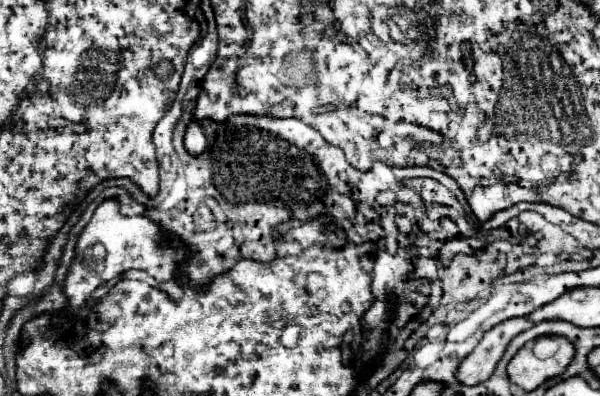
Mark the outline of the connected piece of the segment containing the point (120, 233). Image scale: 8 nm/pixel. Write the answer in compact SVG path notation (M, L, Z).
M112 199L104 201L94 211L92 221L78 239L76 253L76 259L80 259L84 267L80 267L80 271L72 271L70 267L66 279L68 283L72 283L72 275L84 275L84 271L88 271L88 287L92 289L104 285L114 277L120 277L124 271L130 269L144 270L156 281L172 281L176 277L176 263L186 257L186 251L178 243L178 239L174 239L174 243L166 243L166 239L162 239L160 227L146 217L122 217L118 201Z

